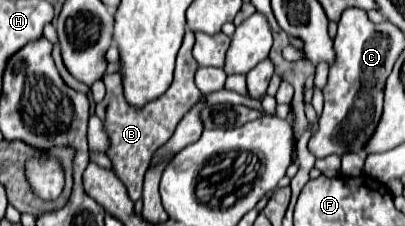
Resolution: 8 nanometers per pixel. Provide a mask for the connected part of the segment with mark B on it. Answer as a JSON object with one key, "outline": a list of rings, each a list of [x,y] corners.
{"outline":[[[187,30],[185,38],[183,38],[183,46],[177,54],[177,66],[175,66],[175,78],[173,78],[173,84],[169,86],[169,90],[149,102],[145,108],[133,112],[127,104],[125,104],[125,98],[121,96],[121,74],[115,72],[115,74],[109,74],[103,78],[105,82],[105,88],[107,88],[107,94],[105,98],[95,106],[95,114],[101,118],[103,122],[103,130],[107,132],[109,136],[109,148],[107,148],[107,156],[113,164],[113,172],[119,176],[119,180],[123,182],[127,192],[129,192],[129,198],[133,202],[137,202],[141,198],[141,188],[143,188],[143,176],[149,168],[149,160],[153,156],[153,152],[165,144],[165,140],[173,134],[173,130],[177,128],[177,124],[181,122],[181,118],[195,106],[199,104],[201,100],[205,100],[205,94],[199,92],[199,88],[193,84],[193,72],[197,70],[197,62],[193,60],[191,56],[191,48],[193,48],[193,32]]]}

